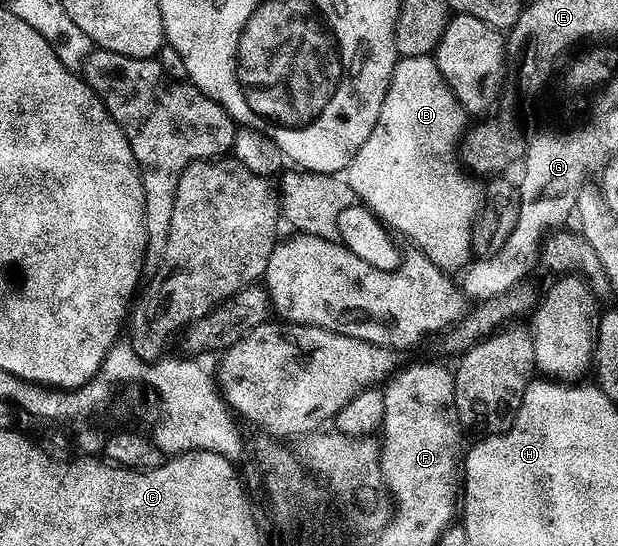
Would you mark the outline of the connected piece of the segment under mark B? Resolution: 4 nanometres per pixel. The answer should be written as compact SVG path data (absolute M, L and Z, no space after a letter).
M404 56L396 59L395 69L389 82L389 90L385 94L385 102L381 102L381 114L377 118L377 126L373 130L373 134L369 134L369 138L365 138L365 146L361 146L361 150L357 150L353 162L345 169L345 177L349 182L349 186L355 191L356 197L364 205L367 205L388 229L395 232L397 230L401 235L408 236L415 243L412 245L418 251L424 252L435 265L448 274L455 274L455 271L458 273L460 270L466 269L472 259L471 236L475 233L475 226L483 207L485 195L481 184L474 180L476 177L461 163L461 145L464 143L465 133L469 128L467 120L469 121L468 112L465 111L461 106L461 102L455 97L455 91L447 84L441 70L435 65L431 56Z

